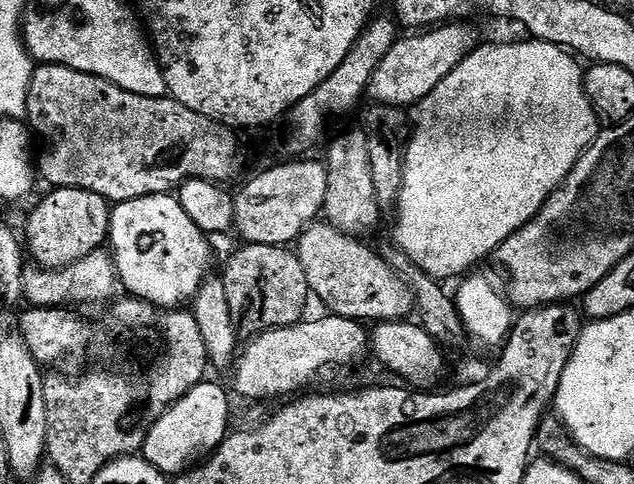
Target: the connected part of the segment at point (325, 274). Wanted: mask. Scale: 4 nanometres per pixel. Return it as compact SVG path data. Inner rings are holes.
M315 222L298 237L296 253L307 274L313 299L323 304L331 316L359 322L406 320L415 311L410 287L388 266L381 251L373 252L361 239L334 228L328 222Z

